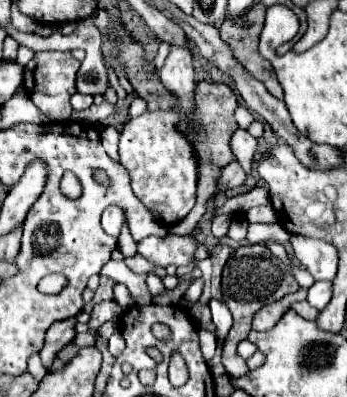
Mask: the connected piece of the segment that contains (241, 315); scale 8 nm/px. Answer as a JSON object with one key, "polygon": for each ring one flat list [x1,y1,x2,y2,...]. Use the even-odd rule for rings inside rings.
{"polygon":[[243,245,239,247,227,261,225,269,223,269,223,299,233,315,233,327,229,331,229,337,223,345,223,367,227,369,229,375,241,377,245,375,247,363,245,359,241,359,237,355,237,345,239,341,247,339,249,331,251,331,251,321,253,315,267,303,271,301,279,301,289,293,295,293,299,289,295,277,287,271,287,267,281,263,281,259,277,259,267,245]]}

